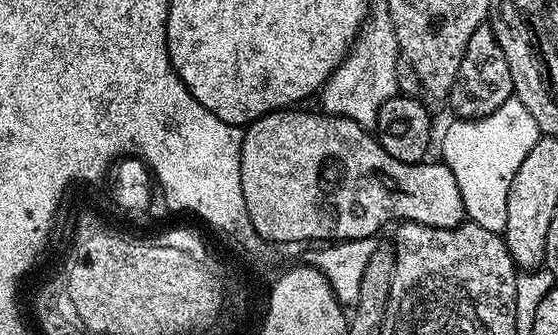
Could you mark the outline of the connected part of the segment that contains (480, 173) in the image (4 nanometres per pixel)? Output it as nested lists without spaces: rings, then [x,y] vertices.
[[[515,95],[490,115],[456,119],[453,122],[440,141],[440,153],[444,156],[441,157],[443,164],[448,165],[454,179],[458,179],[458,191],[462,191],[462,203],[467,220],[478,227],[486,227],[486,231],[503,234],[506,227],[506,199],[510,199],[510,183],[514,183],[514,175],[518,175],[522,159],[530,155],[530,147],[534,147],[534,143],[538,143],[542,136],[538,123],[534,123],[530,111],[522,107],[522,103]]]

